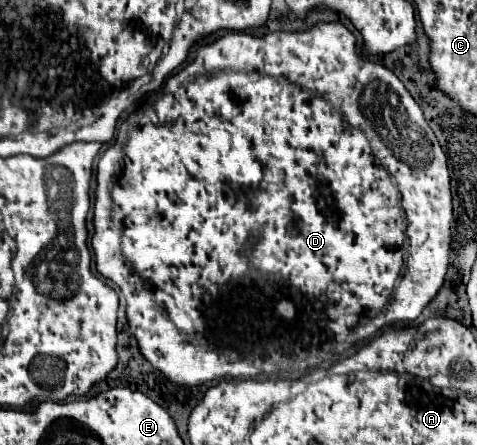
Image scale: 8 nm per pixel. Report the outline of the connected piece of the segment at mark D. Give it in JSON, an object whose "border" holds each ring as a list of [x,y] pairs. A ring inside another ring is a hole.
{"border":[[[319,22],[311,30],[305,30],[305,32],[293,32],[293,34],[273,32],[273,34],[265,34],[263,38],[249,36],[249,33],[246,32],[229,32],[215,42],[211,42],[207,46],[201,46],[197,50],[195,62],[189,64],[187,68],[183,68],[181,72],[177,72],[175,76],[171,76],[167,84],[163,86],[163,90],[159,90],[159,92],[151,94],[147,100],[143,100],[139,104],[139,108],[129,114],[127,122],[123,123],[118,130],[116,144],[109,148],[103,154],[103,158],[99,160],[97,190],[95,190],[95,216],[93,216],[95,234],[93,234],[91,246],[93,246],[93,252],[95,252],[97,270],[121,288],[121,294],[125,298],[126,307],[129,310],[127,316],[135,316],[135,312],[139,312],[139,324],[129,324],[129,326],[131,326],[131,330],[133,330],[133,334],[139,342],[141,354],[157,370],[161,370],[171,382],[175,382],[179,386],[197,386],[197,384],[213,380],[213,378],[237,378],[237,376],[247,378],[247,376],[255,376],[255,372],[271,374],[271,372],[291,372],[291,370],[313,368],[313,366],[321,364],[325,358],[333,358],[335,354],[341,354],[345,350],[343,342],[347,342],[347,338],[359,326],[365,326],[365,328],[373,326],[371,330],[375,334],[379,328],[383,328],[383,324],[389,326],[395,320],[413,322],[423,312],[423,308],[435,298],[435,294],[443,286],[443,278],[445,278],[445,272],[447,272],[447,266],[449,266],[449,250],[451,250],[453,204],[451,204],[451,184],[449,184],[447,158],[445,158],[433,130],[425,122],[421,108],[411,98],[411,94],[405,90],[403,82],[391,70],[387,70],[385,66],[371,64],[367,58],[361,58],[357,48],[355,48],[355,36],[343,24],[340,22]],[[131,156],[139,156],[139,160],[145,162],[145,178],[141,178],[141,174],[139,174],[139,180],[137,180],[137,170],[131,170],[131,162],[135,160]]]}

